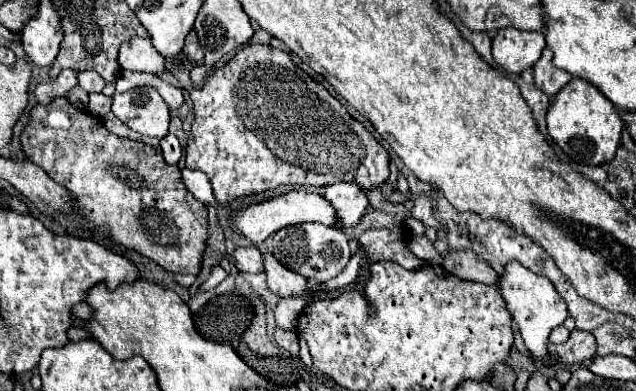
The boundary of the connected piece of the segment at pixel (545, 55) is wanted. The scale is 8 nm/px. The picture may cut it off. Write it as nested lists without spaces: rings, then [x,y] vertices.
[[[546,47],[542,51],[542,57],[534,63],[532,69],[534,69],[534,83],[550,97],[554,97],[572,79],[572,75],[568,71],[554,67],[550,47]]]

